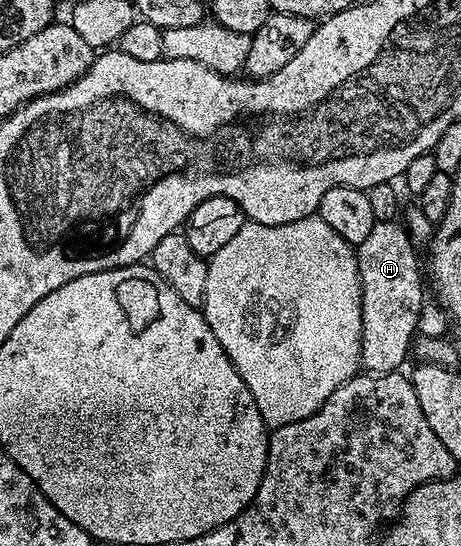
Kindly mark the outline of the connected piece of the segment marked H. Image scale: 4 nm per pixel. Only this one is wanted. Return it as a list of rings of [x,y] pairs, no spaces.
[[[380,219],[375,223],[373,230],[369,230],[369,235],[365,237],[365,242],[358,244],[355,254],[361,282],[361,364],[371,374],[397,372],[404,367],[402,364],[406,362],[407,354],[409,358],[413,341],[420,331],[419,315],[423,312],[425,276],[419,273],[419,256],[415,253],[417,244],[406,227],[398,219],[395,220]]]

